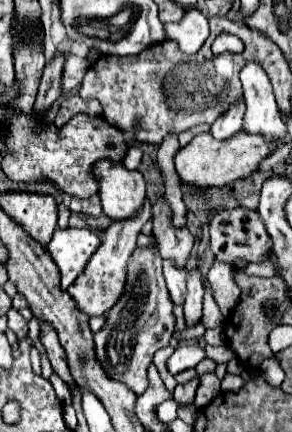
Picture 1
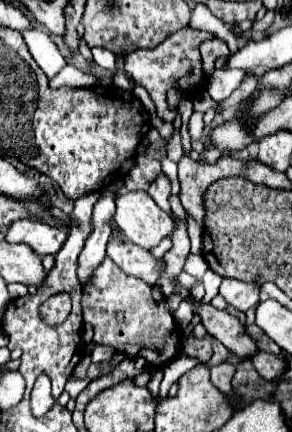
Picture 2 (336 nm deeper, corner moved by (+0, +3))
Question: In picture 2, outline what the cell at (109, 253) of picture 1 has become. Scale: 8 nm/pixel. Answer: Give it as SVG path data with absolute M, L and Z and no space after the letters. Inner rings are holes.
M111 238L107 244L106 255L111 260L115 260L115 264L123 272L137 276L137 278L145 280L147 284L155 284L159 278L157 258L149 250L137 248L131 242L121 242L121 240Z

